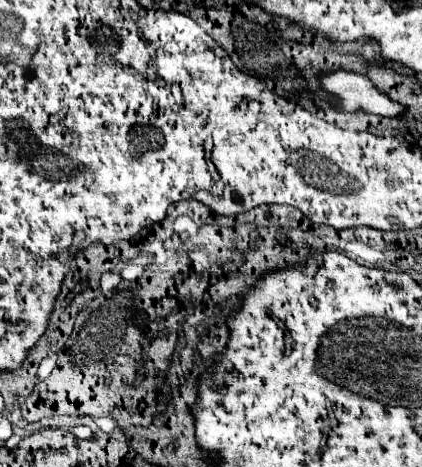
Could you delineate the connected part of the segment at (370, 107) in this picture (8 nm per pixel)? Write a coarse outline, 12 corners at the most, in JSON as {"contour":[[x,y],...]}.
{"contour":[[336,71],[320,79],[344,111],[364,109],[396,117],[390,101],[356,73]]}

